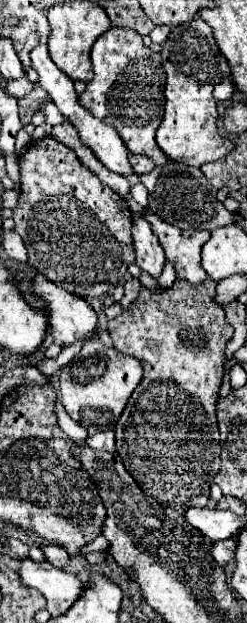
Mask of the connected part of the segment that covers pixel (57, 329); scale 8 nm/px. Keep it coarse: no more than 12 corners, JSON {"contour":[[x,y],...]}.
{"contour":[[34,279],[48,303],[54,343],[66,347],[98,331],[86,299]]}

